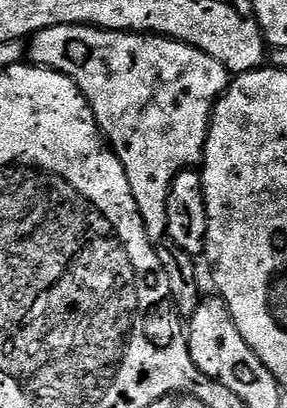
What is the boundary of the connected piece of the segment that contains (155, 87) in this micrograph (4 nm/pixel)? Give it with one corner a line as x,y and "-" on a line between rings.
83,24
48,26
48,30
40,30
29,37
28,60
39,68
51,68
76,82
96,118
98,129
128,174
128,186
132,186
132,198
136,198
136,210
140,210
150,243
155,246
161,244
167,239
168,194
172,190
172,182
182,172
201,165
210,133
210,115
230,85
232,73
220,66
216,58
208,58
208,54
179,40
169,40
167,36
109,32

